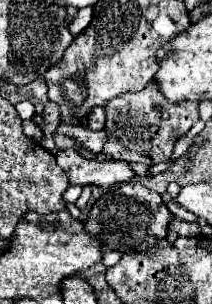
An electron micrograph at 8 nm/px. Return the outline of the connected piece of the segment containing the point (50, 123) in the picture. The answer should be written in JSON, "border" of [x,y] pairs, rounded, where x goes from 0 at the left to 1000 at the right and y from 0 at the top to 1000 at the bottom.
{"border":[[[222,332],[212,339],[212,359],[203,359],[203,385],[212,385],[212,418],[203,418],[203,484],[231,484],[231,497],[241,503],[259,503],[269,497],[269,484],[259,484],[259,470],[250,470],[250,457],[241,457],[241,438],[259,438],[259,424],[269,424],[269,411],[278,411],[278,398],[288,398],[288,372],[278,372],[278,345],[269,339],[250,339],[250,332]]]}

